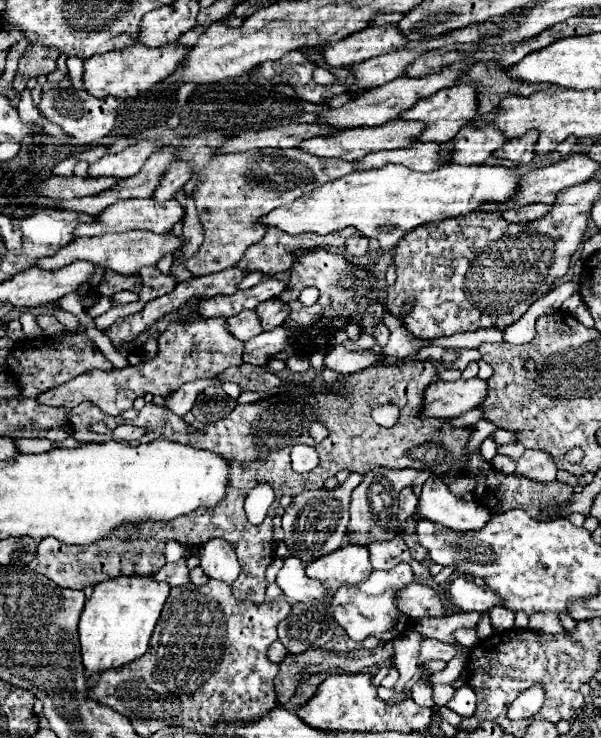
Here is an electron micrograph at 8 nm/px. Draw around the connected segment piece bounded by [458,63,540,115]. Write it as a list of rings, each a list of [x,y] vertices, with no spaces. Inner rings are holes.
[[[476,63],[468,75],[458,83],[476,83],[478,85],[478,113],[488,115],[500,109],[500,97],[504,95],[532,95],[540,85],[530,85],[510,77],[510,69],[496,67],[494,63]]]

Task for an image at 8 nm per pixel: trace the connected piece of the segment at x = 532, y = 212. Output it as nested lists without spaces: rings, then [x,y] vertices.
[[[534,203],[534,205],[524,205],[520,209],[506,209],[502,211],[502,217],[508,223],[530,223],[536,219],[542,219],[544,213],[548,213],[552,207],[544,205],[544,203]]]

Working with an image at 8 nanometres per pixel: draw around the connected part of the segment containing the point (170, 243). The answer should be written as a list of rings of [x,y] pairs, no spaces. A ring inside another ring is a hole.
[[[128,231],[128,233],[118,233],[118,235],[102,235],[102,237],[78,237],[74,239],[68,247],[62,247],[56,255],[48,259],[40,259],[36,267],[42,269],[60,269],[68,263],[74,263],[78,259],[90,261],[94,265],[102,265],[106,269],[112,269],[122,275],[134,275],[140,271],[140,267],[150,267],[156,265],[164,255],[174,255],[178,249],[182,249],[184,237],[178,237],[176,233],[170,235],[156,235],[154,231]]]

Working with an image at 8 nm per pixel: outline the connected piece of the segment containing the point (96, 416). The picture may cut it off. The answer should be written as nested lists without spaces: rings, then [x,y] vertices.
[[[80,403],[68,415],[68,423],[74,429],[74,439],[78,439],[78,441],[82,441],[82,431],[88,433],[90,431],[90,423],[96,423],[96,421],[106,423],[110,429],[114,429],[118,423],[122,423],[116,417],[104,415],[104,411],[100,411],[100,407],[92,405],[92,403]]]

